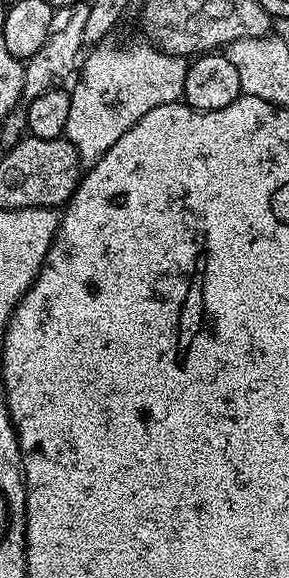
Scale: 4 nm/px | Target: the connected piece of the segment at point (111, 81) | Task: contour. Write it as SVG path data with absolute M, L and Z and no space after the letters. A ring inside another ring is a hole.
M103 43L92 48L82 58L81 68L69 89L71 102L65 136L79 152L80 162L83 163L94 163L102 153L109 151L109 147L113 147L113 143L117 143L117 139L121 139L121 135L125 135L129 127L133 127L142 117L149 115L153 107L176 104L182 98L185 87L188 62L184 58L165 53L150 43L135 45L132 49L126 49L123 45L109 44Z

